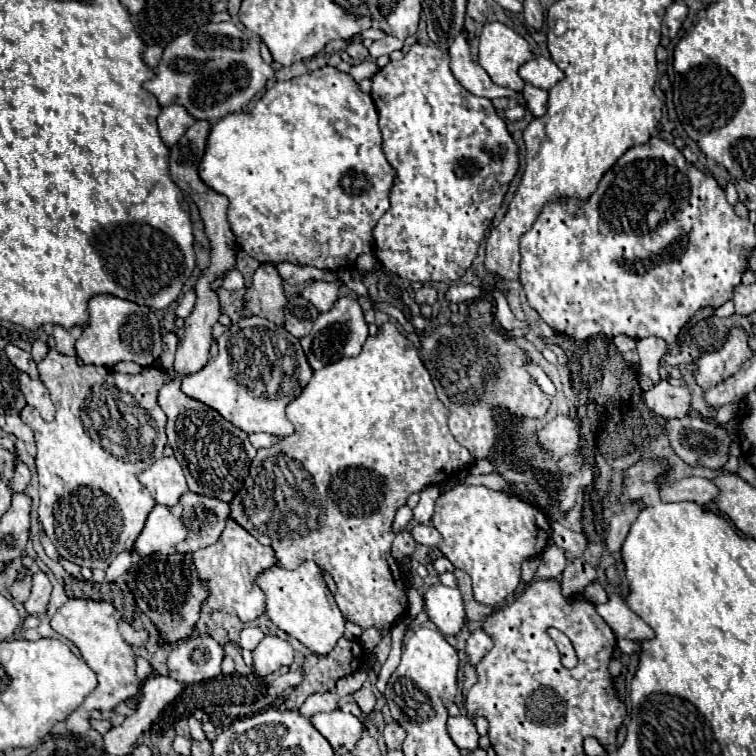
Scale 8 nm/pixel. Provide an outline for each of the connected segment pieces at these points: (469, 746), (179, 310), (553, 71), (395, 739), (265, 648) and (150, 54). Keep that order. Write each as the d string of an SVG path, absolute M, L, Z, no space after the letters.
M459 714L459 716L451 716L447 720L447 730L449 730L449 736L453 738L453 742L463 748L463 750L475 750L479 748L479 734L475 730L475 724L471 718L467 718L465 714Z
M191 288L191 290L185 292L185 296L179 300L179 306L175 308L175 316L187 318L187 316L191 314L191 310L193 310L193 304L195 304L195 292L193 292L193 288Z
M537 56L537 58L531 58L529 62L525 62L519 68L519 76L525 82L529 82L537 88L543 88L543 90L549 90L559 80L563 80L563 72L557 68L557 64L549 58L543 58L543 56Z
M391 722L391 724L387 724L387 726L385 726L383 738L385 738L385 744L387 744L387 748L401 750L401 744L403 744L403 740L407 738L407 732L405 732L405 730L403 730L399 724Z
M265 636L259 646L253 650L253 662L257 674L265 676L275 672L283 666L293 664L293 648L289 642L281 640L279 636Z
M149 46L149 48L145 48L143 60L145 60L145 64L147 64L151 70L157 68L159 58L161 58L161 48L159 48L159 46Z

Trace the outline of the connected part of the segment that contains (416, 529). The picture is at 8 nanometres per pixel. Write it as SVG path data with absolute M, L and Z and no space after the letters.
M417 524L417 526L413 526L411 536L413 536L415 542L419 542L419 544L423 544L423 546L437 546L439 540L441 540L439 532L437 532L433 526L427 526L427 524Z

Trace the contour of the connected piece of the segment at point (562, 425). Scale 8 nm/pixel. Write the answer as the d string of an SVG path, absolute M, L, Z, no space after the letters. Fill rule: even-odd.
M559 414L557 420L551 420L539 432L539 442L543 444L543 450L547 450L555 460L559 460L561 456L575 452L579 448L579 440L581 440L579 430L581 430L579 418Z

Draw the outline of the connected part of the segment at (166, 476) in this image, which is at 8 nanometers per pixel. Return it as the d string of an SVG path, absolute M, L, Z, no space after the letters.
M163 456L151 468L139 474L139 482L151 492L151 496L165 506L175 506L179 496L187 492L181 464L173 456Z

